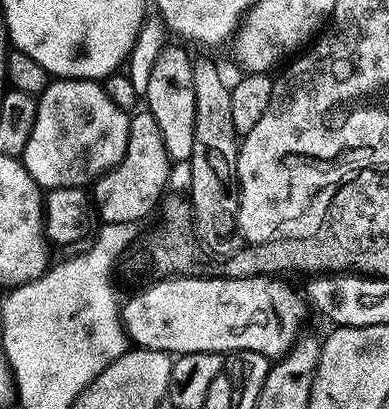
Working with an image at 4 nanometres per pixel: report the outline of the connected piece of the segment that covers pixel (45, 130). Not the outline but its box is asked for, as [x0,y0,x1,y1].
[22,78,129,191]

